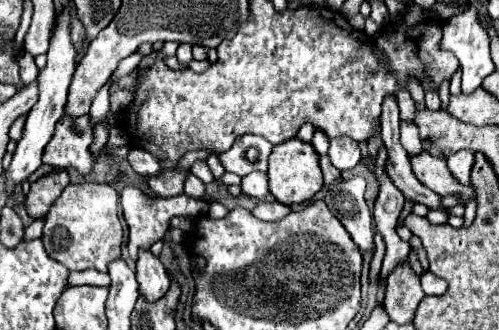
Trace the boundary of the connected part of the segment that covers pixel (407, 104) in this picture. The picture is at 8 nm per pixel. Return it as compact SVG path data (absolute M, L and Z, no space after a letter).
M397 93L397 101L399 101L399 109L401 109L401 119L403 121L413 121L413 111L415 111L415 101L411 99L411 95L405 93Z

